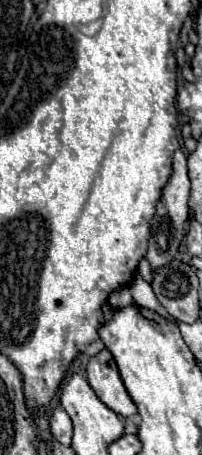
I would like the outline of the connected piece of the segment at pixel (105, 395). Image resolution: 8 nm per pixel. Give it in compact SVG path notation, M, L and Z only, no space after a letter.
M102 350L96 356L92 356L86 372L88 372L88 384L110 410L114 410L116 414L120 414L124 418L136 414L136 406L134 406L132 398L128 396L128 392L120 380L116 362L108 350Z

